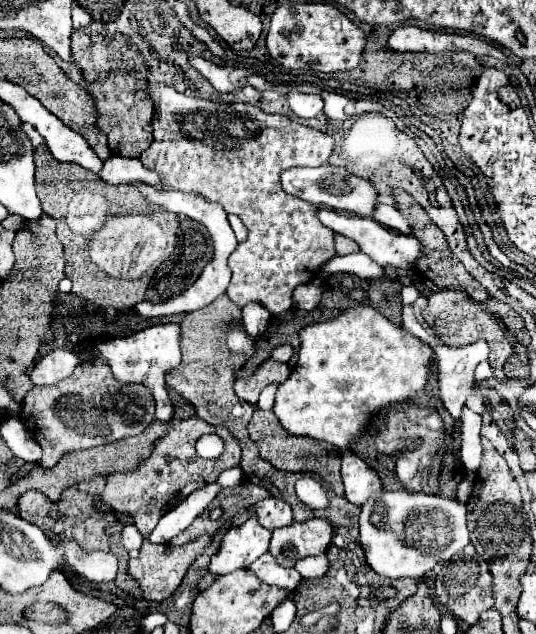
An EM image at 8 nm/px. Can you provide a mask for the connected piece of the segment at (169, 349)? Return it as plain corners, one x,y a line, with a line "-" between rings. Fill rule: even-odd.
157,324
151,328
145,328
141,332
135,332
127,338
113,338
107,342
101,342
95,352
99,356
107,358
113,374
121,382
141,382
147,388
151,388
155,402
157,402
157,412
155,418
159,422
171,422
173,420
173,404
167,396
165,388
165,372
179,366
181,362
181,330
177,324

